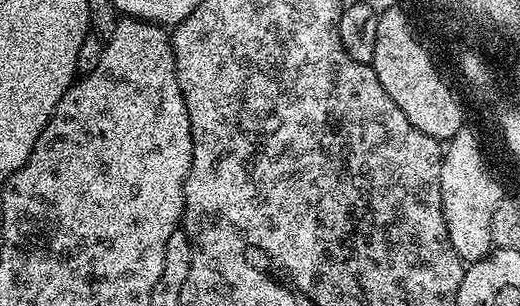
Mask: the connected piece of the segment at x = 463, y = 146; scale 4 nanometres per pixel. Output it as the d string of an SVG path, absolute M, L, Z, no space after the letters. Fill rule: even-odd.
M469 130L455 133L452 140L444 145L439 174L447 234L451 238L451 246L455 246L455 254L459 254L466 265L483 259L494 249L490 213L497 202L497 186L478 160L476 145L477 138Z

